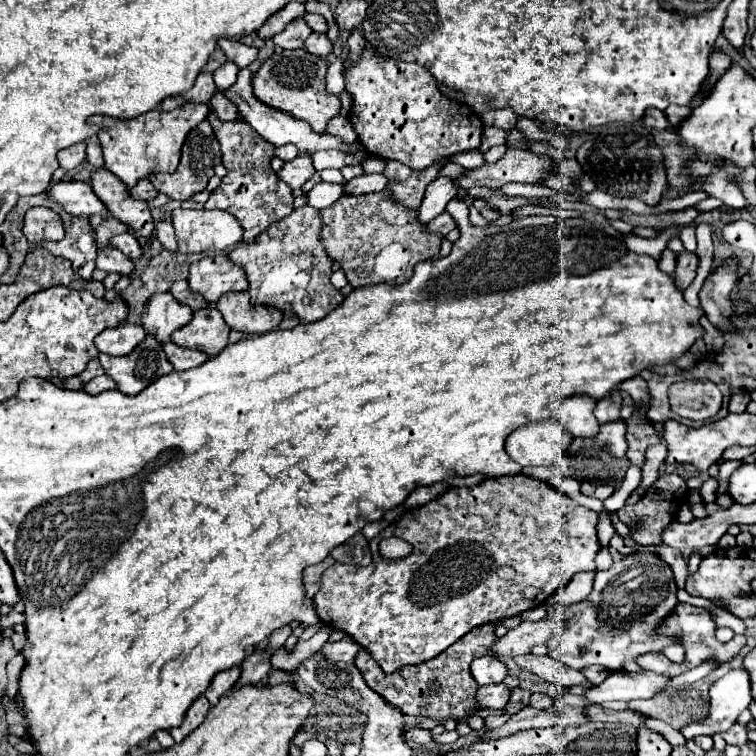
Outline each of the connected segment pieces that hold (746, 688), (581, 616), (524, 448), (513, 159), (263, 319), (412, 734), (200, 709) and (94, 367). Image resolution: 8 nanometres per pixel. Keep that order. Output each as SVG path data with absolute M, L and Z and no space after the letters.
M739 667L731 669L709 689L711 709L703 723L693 723L681 729L685 739L693 739L697 735L715 735L727 731L735 719L749 707L751 697L751 679L749 671Z
M637 551L635 555L625 557L621 563L615 563L611 569L597 571L595 587L585 601L569 605L569 607L553 605L547 609L545 619L553 619L553 621L563 623L561 631L555 633L547 641L549 657L557 659L559 663L563 663L571 669L583 669L583 667L599 663L599 665L607 667L609 671L619 671L619 669L623 669L623 663L637 661L637 657L641 657L645 653L663 653L671 645L681 645L679 637L659 635L661 623L673 613L677 603L679 603L677 601L677 587L675 587L673 571L669 569L669 565L665 565L655 553Z
M557 419L545 423L529 423L515 429L507 441L507 455L521 467L553 467L571 439Z
M509 147L507 153L497 163L483 163L477 169L469 169L461 177L453 179L453 183L465 189L471 189L473 185L499 189L503 183L509 183L509 181L539 183L545 177L545 173L553 169L555 165L551 163L549 157L535 155L529 149Z
M227 293L215 305L225 323L241 333L247 335L263 335L279 327L283 315L279 309L269 307L253 307L249 303L249 293Z
M411 727L411 729L405 731L405 739L407 739L407 741L413 741L413 743L417 743L417 745L429 745L431 739L433 739L433 735L431 735L429 729Z
M201 695L201 697L197 697L197 701L189 707L189 711L187 711L187 715L185 715L185 721L183 721L183 725L181 727L177 727L177 729L171 729L169 733L171 733L171 737L175 739L175 743L179 743L179 741L183 741L193 729L197 729L201 723L203 723L203 719L205 719L205 715L207 715L207 711L209 711L209 701Z
M93 359L89 365L87 365L87 369L79 375L81 377L81 381L83 383L87 383L91 377L95 377L95 375L101 375L103 373L103 369L101 369L101 363L99 363L99 359Z

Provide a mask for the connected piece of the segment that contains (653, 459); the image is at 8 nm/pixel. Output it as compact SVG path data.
M659 443L659 445L655 445L655 447L649 447L647 453L645 453L645 457L647 457L647 461L645 461L645 465L643 465L643 479L641 479L641 485L633 491L631 501L637 501L637 499L647 491L647 487L657 479L657 471L661 469L661 463L663 463L665 457L667 457L667 447L665 447L665 443Z

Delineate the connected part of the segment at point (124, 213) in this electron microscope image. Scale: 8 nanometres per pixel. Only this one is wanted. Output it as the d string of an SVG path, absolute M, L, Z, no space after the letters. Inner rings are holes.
M107 167L95 169L91 175L91 187L95 195L105 203L105 207L111 211L113 217L127 223L141 245L147 245L153 235L153 217L145 201L135 201L129 197L125 183L121 183L119 177L113 177Z

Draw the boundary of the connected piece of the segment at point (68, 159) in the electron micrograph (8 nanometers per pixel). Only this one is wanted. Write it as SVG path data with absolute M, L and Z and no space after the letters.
M79 143L79 145L73 145L73 147L67 147L67 149L59 151L59 165L65 171L75 169L83 161L85 161L85 143Z

